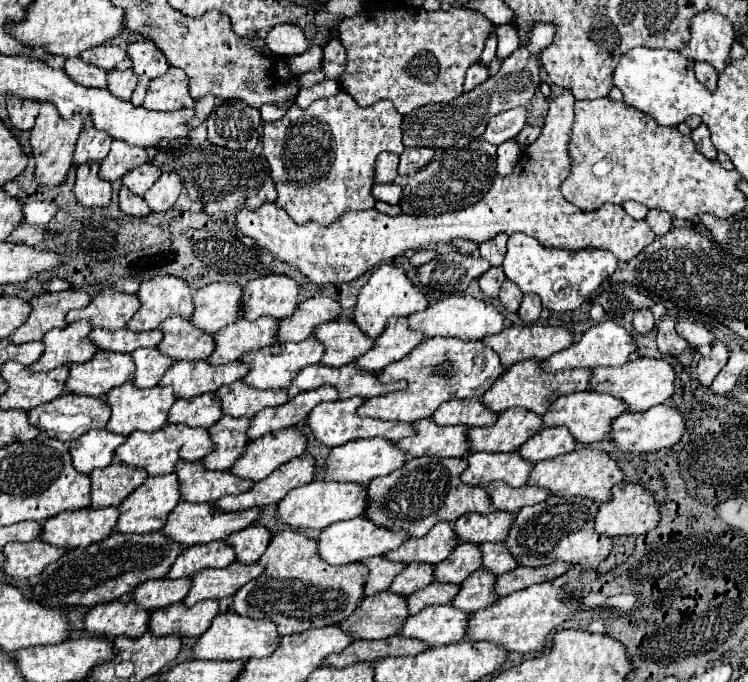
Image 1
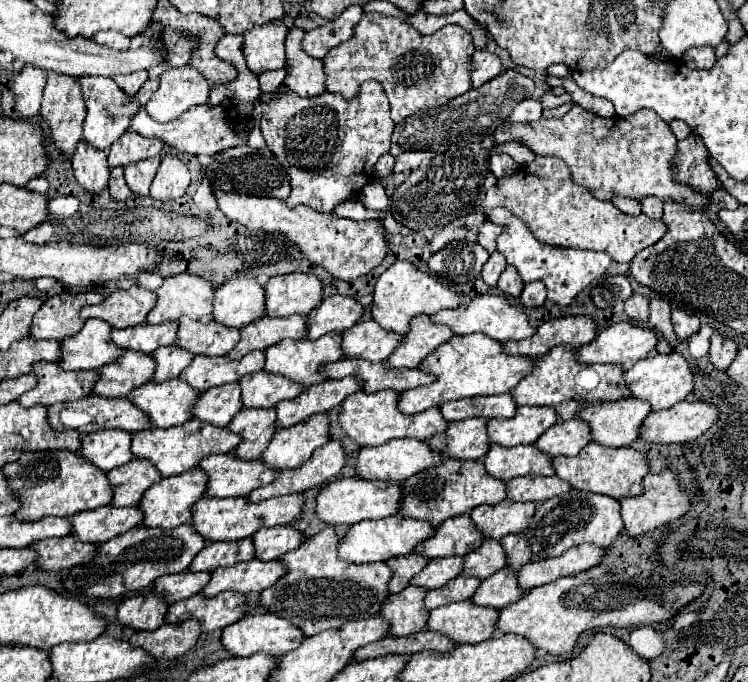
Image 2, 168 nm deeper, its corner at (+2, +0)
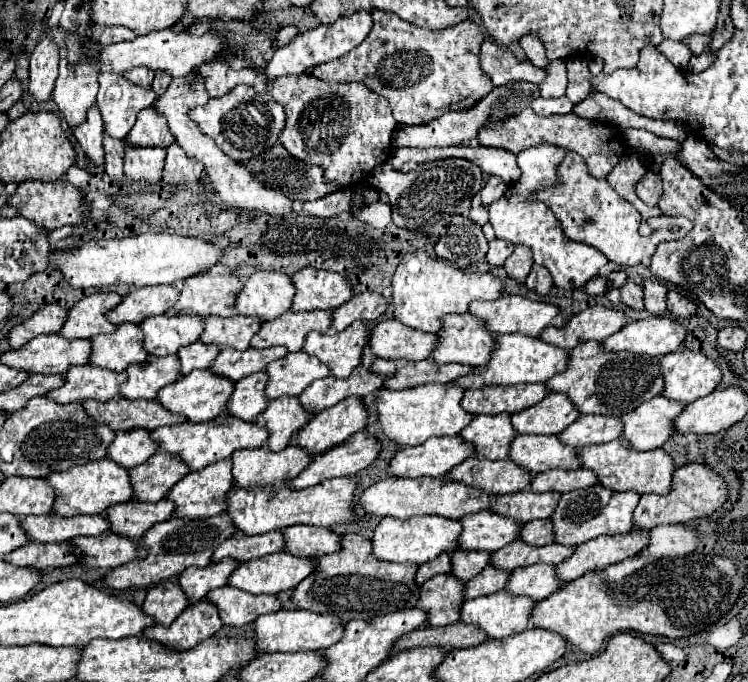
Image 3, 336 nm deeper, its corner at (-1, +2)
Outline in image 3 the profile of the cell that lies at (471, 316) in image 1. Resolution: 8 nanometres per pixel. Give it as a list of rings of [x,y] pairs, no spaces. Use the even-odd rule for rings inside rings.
[[[504,295],[498,301],[474,301],[470,305],[470,313],[482,317],[486,321],[488,329],[492,333],[496,333],[496,335],[502,335],[502,333],[524,333],[524,335],[540,337],[546,327],[552,327],[556,323],[558,323],[558,327],[564,327],[568,323],[568,319],[564,319],[562,311],[556,305],[544,303],[544,301],[532,301],[528,297],[522,297],[522,295]]]

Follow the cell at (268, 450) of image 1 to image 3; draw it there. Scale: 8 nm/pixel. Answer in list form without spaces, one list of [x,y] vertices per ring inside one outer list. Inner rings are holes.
[[[346,397],[340,403],[318,411],[316,417],[298,431],[298,439],[294,439],[292,443],[304,447],[314,455],[324,453],[344,443],[350,435],[362,431],[366,423],[368,411],[362,397]]]

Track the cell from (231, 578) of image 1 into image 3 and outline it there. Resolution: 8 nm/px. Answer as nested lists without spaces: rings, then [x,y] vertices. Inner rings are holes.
[[[274,553],[262,559],[252,559],[240,563],[240,567],[230,575],[228,585],[250,593],[280,593],[294,589],[300,581],[316,569],[314,559],[294,557],[290,553]]]

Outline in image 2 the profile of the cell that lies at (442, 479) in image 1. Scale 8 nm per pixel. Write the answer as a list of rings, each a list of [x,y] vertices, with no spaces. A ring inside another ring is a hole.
[[[443,459],[439,465],[433,465],[417,475],[405,479],[401,483],[401,503],[399,513],[405,519],[419,519],[427,521],[429,525],[437,527],[449,517],[471,513],[471,509],[479,505],[495,505],[505,499],[503,481],[491,479],[483,467],[483,461],[459,461],[459,459]]]

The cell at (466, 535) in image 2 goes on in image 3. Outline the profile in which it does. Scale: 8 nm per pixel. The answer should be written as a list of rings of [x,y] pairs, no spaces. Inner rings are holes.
[[[482,511],[476,515],[466,515],[460,519],[462,537],[460,549],[488,551],[494,553],[504,545],[516,541],[522,531],[522,523],[512,517],[502,517],[492,511]]]

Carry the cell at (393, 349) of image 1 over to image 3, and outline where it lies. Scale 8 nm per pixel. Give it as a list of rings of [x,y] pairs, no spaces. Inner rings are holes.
[[[470,313],[446,317],[444,329],[438,335],[442,335],[442,345],[430,357],[438,363],[482,367],[490,361],[490,353],[496,347],[496,337],[486,329],[486,321]]]

